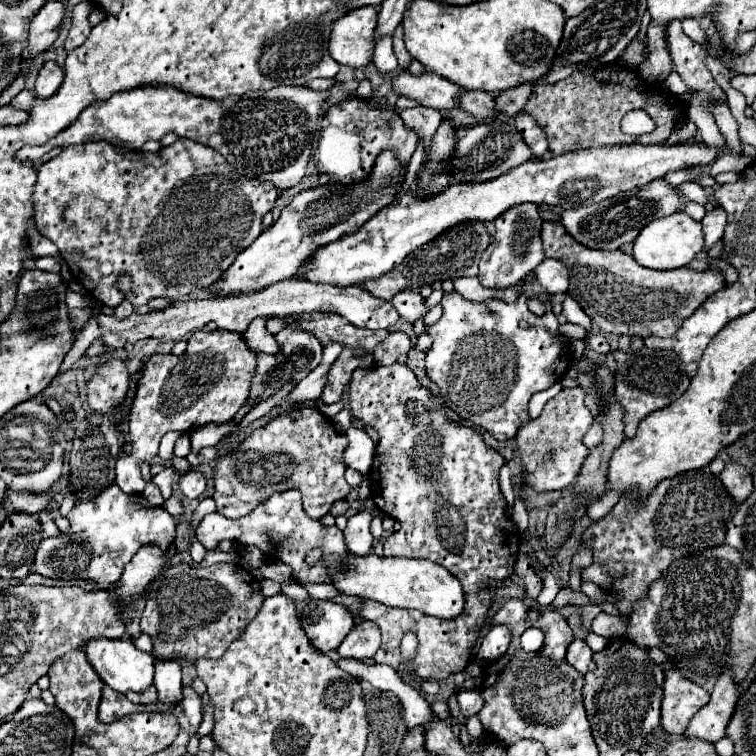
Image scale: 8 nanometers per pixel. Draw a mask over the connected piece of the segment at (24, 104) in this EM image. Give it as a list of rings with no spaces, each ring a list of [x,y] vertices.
[[[23,89],[13,98],[11,104],[21,110],[29,110],[35,98],[36,97],[33,98],[33,94],[30,91]]]

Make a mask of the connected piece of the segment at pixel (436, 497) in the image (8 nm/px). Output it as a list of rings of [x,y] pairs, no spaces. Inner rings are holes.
[[[394,362],[390,366],[376,366],[372,370],[354,370],[350,382],[350,406],[352,416],[358,418],[364,426],[372,426],[380,434],[380,442],[376,448],[376,462],[370,468],[370,490],[374,504],[388,514],[390,518],[400,522],[400,530],[392,534],[384,542],[384,556],[406,556],[406,558],[426,558],[440,566],[444,566],[452,576],[456,576],[462,584],[466,606],[464,612],[454,620],[430,618],[416,610],[388,608],[372,600],[364,600],[356,620],[376,622],[382,632],[382,644],[374,654],[376,664],[392,666],[400,676],[416,674],[424,680],[446,680],[448,676],[462,672],[472,656],[472,648],[478,642],[478,632],[486,626],[486,614],[494,602],[494,594],[490,594],[492,582],[504,582],[514,574],[514,562],[518,556],[518,538],[520,532],[516,524],[506,514],[506,500],[502,496],[498,484],[498,472],[506,462],[496,450],[492,450],[482,434],[474,428],[466,428],[462,424],[450,422],[446,414],[436,414],[434,396],[428,388],[420,386],[416,374]],[[406,632],[414,632],[418,636],[416,654],[404,664],[400,656],[400,640]]]

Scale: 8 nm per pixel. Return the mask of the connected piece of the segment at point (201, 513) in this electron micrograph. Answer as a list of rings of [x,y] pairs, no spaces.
[[[208,498],[208,500],[202,500],[200,504],[198,504],[198,508],[196,508],[196,512],[194,512],[194,518],[190,520],[190,526],[198,526],[198,522],[206,516],[206,514],[216,512],[216,504],[212,498]]]

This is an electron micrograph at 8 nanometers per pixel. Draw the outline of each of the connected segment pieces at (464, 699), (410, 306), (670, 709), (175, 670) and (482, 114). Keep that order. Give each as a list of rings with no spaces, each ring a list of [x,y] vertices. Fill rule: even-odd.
[[[472,688],[472,690],[460,690],[460,692],[456,694],[456,700],[458,700],[462,712],[464,712],[468,718],[474,716],[474,714],[478,714],[480,708],[484,706],[484,700],[482,700],[482,694],[480,694],[478,688]]]
[[[412,288],[398,292],[390,302],[398,310],[398,314],[408,322],[416,322],[418,318],[422,318],[426,314],[424,298],[418,292],[414,292]]]
[[[648,648],[648,656],[652,658],[654,664],[658,664],[664,670],[664,676],[666,676],[666,680],[664,680],[664,702],[662,702],[662,728],[668,730],[668,732],[672,732],[672,734],[682,734],[688,728],[686,724],[690,724],[690,718],[702,706],[708,704],[710,694],[702,686],[698,686],[698,684],[694,684],[690,680],[684,680],[682,674],[674,666],[666,666],[666,662],[670,662],[670,660],[664,660],[666,654],[662,650]]]
[[[156,660],[156,674],[154,674],[154,684],[158,688],[158,700],[164,704],[178,704],[182,700],[182,668],[176,660]]]
[[[462,90],[458,96],[458,106],[470,114],[474,114],[480,122],[488,122],[494,118],[494,100],[492,94],[482,90]]]

